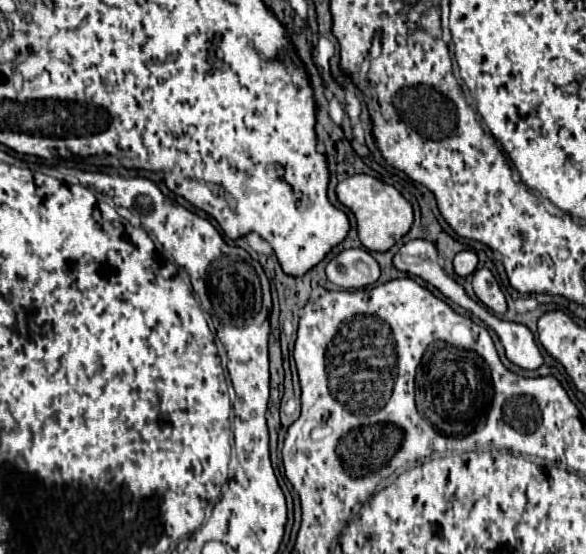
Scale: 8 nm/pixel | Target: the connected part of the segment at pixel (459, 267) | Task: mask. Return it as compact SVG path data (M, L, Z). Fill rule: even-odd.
M463 250L453 260L453 270L457 276L469 276L475 272L477 266L477 254L471 250Z

